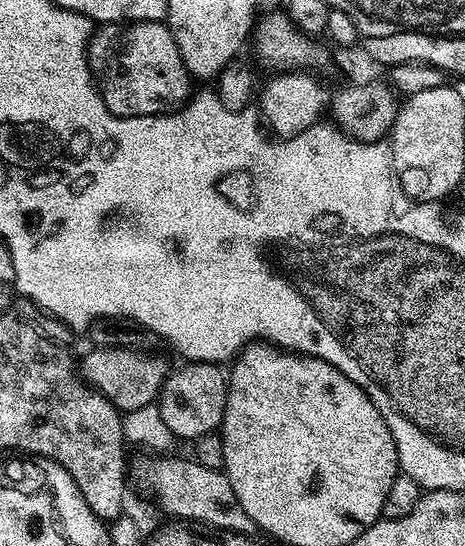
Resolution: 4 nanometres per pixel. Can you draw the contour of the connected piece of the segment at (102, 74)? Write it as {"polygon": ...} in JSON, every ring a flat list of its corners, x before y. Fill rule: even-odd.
{"polygon":[[163,21,126,25,109,23,100,26,92,34,91,43,87,47,87,60,100,97,115,115,169,115,183,107,193,94,193,76,183,63,181,53,177,49,177,41,173,41,171,31]]}

